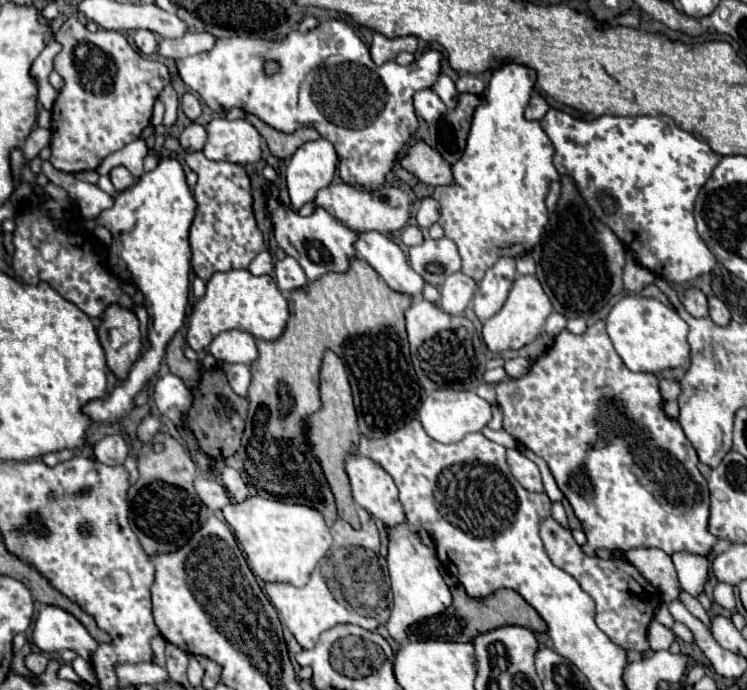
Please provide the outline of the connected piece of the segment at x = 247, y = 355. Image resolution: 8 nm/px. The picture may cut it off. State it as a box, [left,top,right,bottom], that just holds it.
[209,331,257,365]

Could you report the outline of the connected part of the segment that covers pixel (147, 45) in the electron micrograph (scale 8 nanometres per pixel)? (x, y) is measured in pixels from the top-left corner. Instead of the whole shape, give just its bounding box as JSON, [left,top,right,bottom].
[133,31,157,55]

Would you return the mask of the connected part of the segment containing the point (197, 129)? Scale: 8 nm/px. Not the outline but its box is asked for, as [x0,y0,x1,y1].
[177,123,205,153]

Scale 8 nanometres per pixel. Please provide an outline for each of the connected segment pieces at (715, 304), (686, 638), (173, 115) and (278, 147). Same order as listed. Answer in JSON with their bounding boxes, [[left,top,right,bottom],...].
[[709,297,729,325],[671,623,695,645],[159,85,179,127],[245,113,319,159]]

